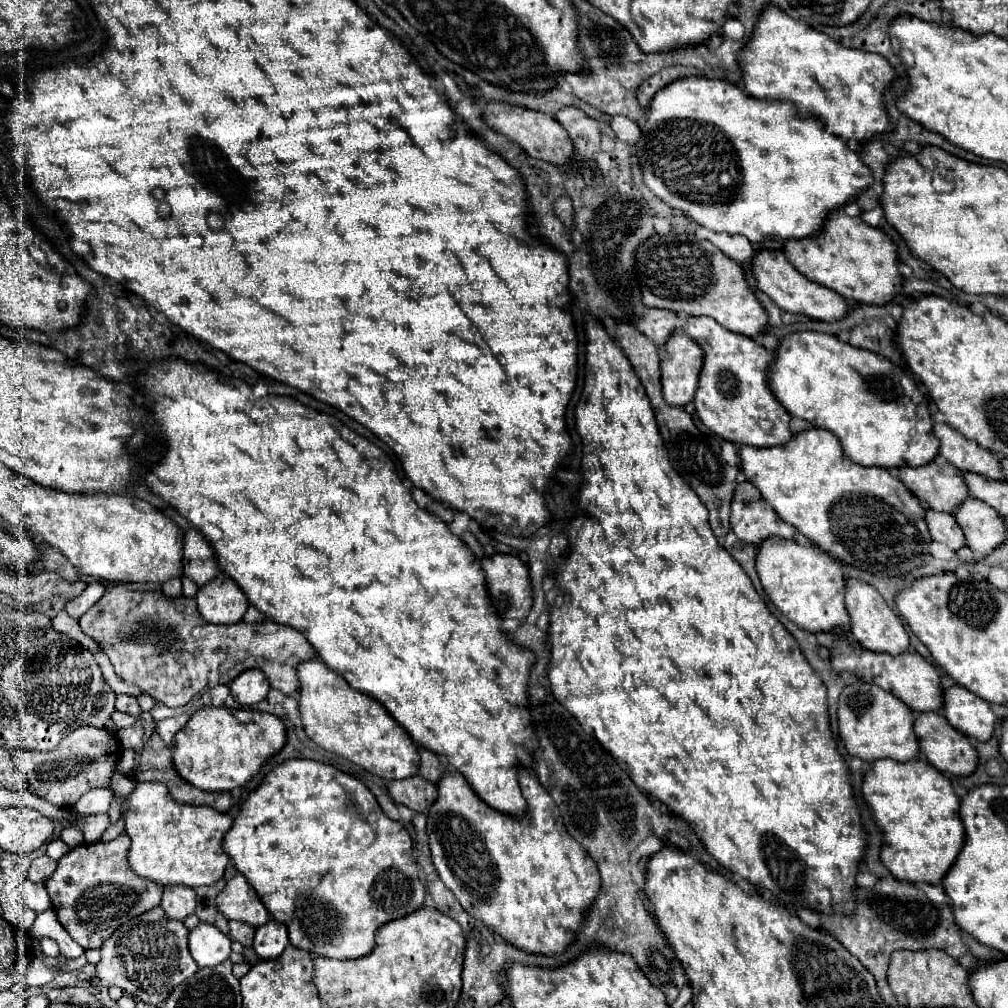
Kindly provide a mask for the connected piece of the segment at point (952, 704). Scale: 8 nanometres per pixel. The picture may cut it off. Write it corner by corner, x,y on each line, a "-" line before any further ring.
953,685
953,687
943,687
943,707
941,713
943,717
963,735
967,735
969,739
977,739
977,741
987,741
993,735
993,725
997,721
997,717
991,713
991,707
987,701
983,701
981,697
973,695
971,691
963,689
961,685

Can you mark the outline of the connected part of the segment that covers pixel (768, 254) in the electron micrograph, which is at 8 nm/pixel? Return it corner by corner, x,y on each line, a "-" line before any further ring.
771,249
755,251
751,259
751,273
757,281
757,289
765,293
773,303
777,303
783,311
801,313
801,315
807,315
811,319
821,319
821,321
835,321
835,319
841,319
849,309
849,303
839,293
803,277
791,263
787,263
781,251
771,251

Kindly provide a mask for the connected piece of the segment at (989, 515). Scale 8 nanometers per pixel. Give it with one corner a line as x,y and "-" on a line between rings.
967,497
965,503
957,505
951,515
963,529
967,547
983,557
989,555
1005,539
1007,527
1003,517
999,517
997,511
975,497

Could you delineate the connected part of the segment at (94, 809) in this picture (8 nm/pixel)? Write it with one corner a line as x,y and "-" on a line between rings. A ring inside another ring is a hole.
111,787
93,789
93,791
89,791
87,795
83,795
77,801
75,809
79,813
107,813
113,801
115,801
115,795
113,795
113,789

